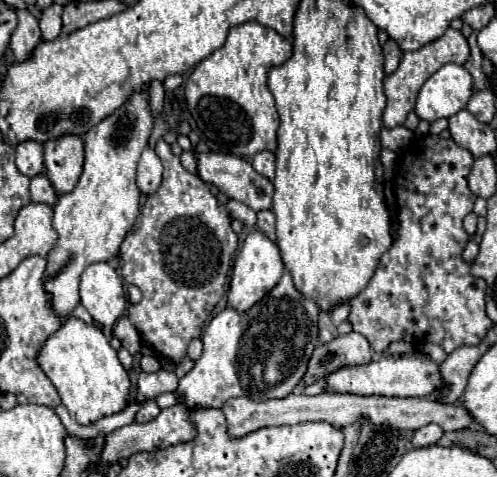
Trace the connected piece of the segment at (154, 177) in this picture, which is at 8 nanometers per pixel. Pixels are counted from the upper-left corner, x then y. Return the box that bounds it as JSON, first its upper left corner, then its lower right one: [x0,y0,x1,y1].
[136,147,162,195]

